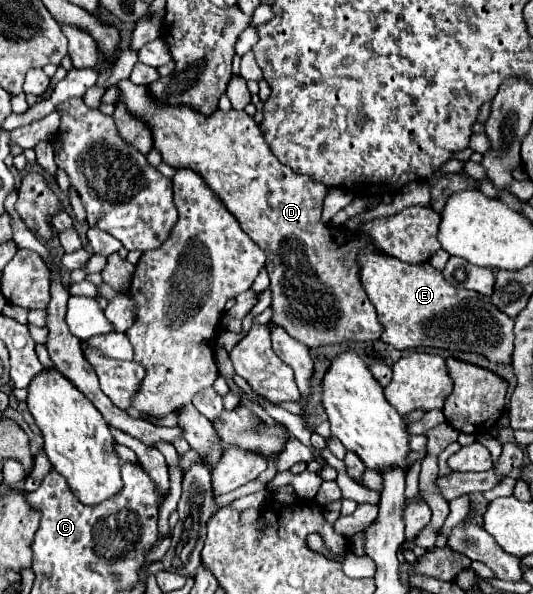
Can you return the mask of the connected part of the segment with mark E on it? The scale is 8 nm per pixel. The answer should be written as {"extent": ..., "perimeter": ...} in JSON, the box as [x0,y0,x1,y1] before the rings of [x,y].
{"extent":[358,240,514,362],"perimeter":[[[370,240],[360,248],[358,256],[360,282],[372,300],[378,322],[382,324],[382,342],[396,350],[432,346],[444,350],[480,352],[494,362],[508,362],[514,350],[514,320],[500,312],[492,300],[474,290],[458,290],[450,286],[442,272],[430,262],[408,264],[380,252]]]}

